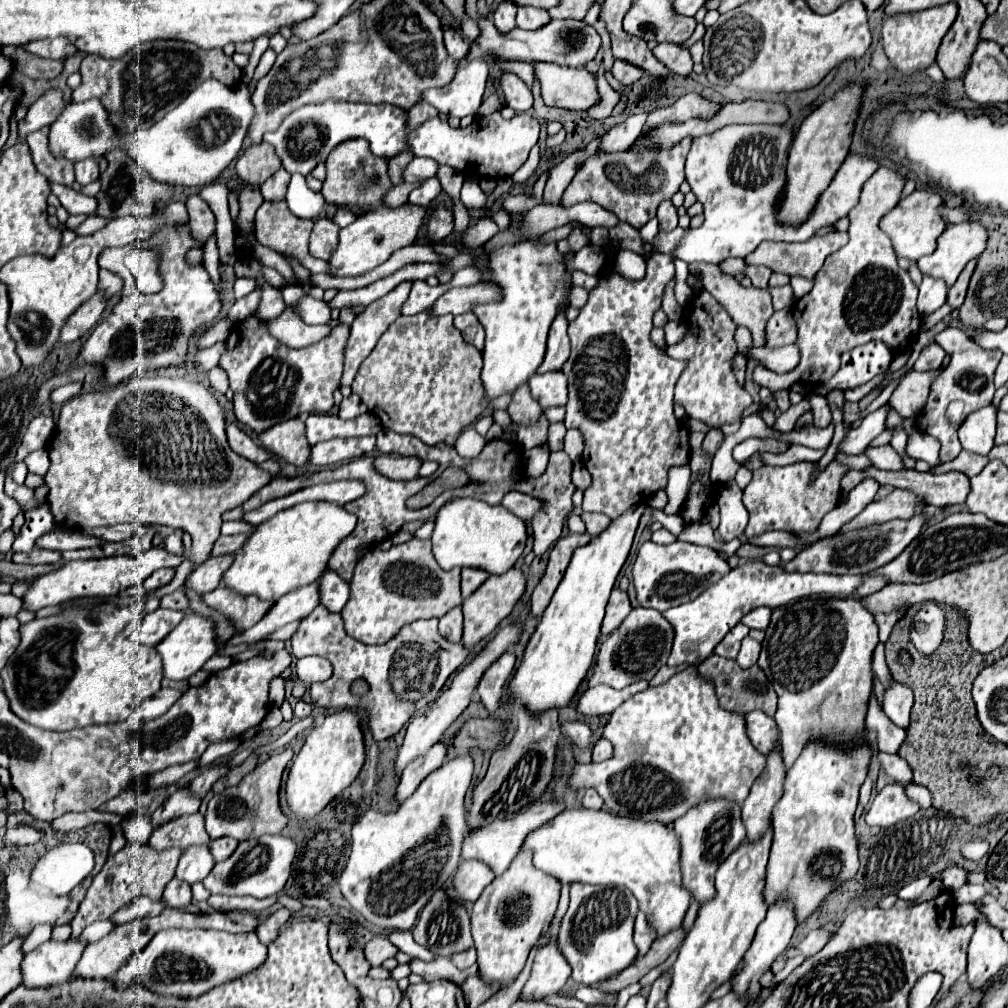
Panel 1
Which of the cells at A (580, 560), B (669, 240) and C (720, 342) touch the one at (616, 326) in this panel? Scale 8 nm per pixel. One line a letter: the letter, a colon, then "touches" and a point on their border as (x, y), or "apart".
A: touches (628, 509)
B: touches (664, 252)
C: touches (681, 374)

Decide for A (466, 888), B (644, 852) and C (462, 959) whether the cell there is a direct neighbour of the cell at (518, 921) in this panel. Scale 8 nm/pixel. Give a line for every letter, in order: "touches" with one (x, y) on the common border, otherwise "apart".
A: touches (482, 891)
B: touches (540, 869)
C: touches (476, 954)

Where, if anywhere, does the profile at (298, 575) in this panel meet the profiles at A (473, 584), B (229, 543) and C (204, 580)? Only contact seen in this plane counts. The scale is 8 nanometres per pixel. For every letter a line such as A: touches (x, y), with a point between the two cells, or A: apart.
A: apart
B: touches (243, 545)
C: touches (227, 569)

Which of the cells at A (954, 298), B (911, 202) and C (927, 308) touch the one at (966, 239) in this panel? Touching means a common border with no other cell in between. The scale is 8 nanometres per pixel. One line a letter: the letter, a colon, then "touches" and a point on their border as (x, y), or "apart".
A: touches (961, 271)
B: touches (936, 245)
C: touches (938, 278)

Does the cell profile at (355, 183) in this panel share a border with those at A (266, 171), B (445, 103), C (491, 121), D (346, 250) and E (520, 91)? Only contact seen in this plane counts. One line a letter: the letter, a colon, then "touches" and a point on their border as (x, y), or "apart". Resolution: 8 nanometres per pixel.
A: apart
B: apart
C: touches (356, 139)
D: touches (369, 212)
E: apart

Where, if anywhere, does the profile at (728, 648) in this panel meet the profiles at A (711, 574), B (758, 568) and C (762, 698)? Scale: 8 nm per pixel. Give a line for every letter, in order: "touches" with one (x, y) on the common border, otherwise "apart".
A: apart
B: touches (725, 635)
C: touches (723, 657)

